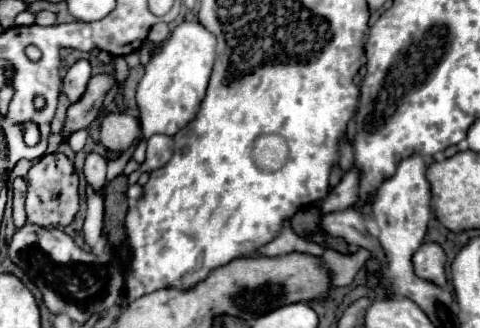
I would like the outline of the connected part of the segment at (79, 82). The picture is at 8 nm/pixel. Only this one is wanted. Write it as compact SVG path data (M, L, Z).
M79 59L67 69L67 75L63 77L63 93L69 97L71 103L85 93L89 79L91 79L91 63L87 59Z

